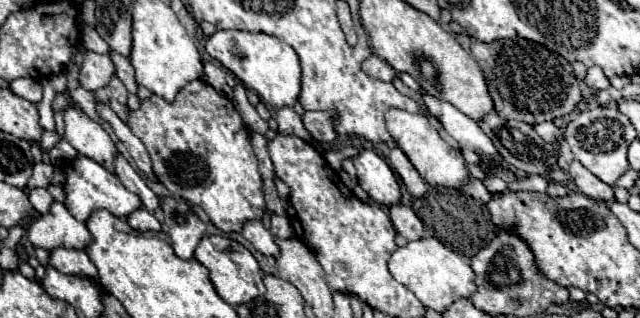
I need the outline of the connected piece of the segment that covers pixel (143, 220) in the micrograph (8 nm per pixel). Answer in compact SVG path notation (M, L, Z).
M138 208L134 210L128 218L128 224L138 230L138 232L146 232L146 230L160 230L160 222L154 218L154 214L146 212L146 208Z

